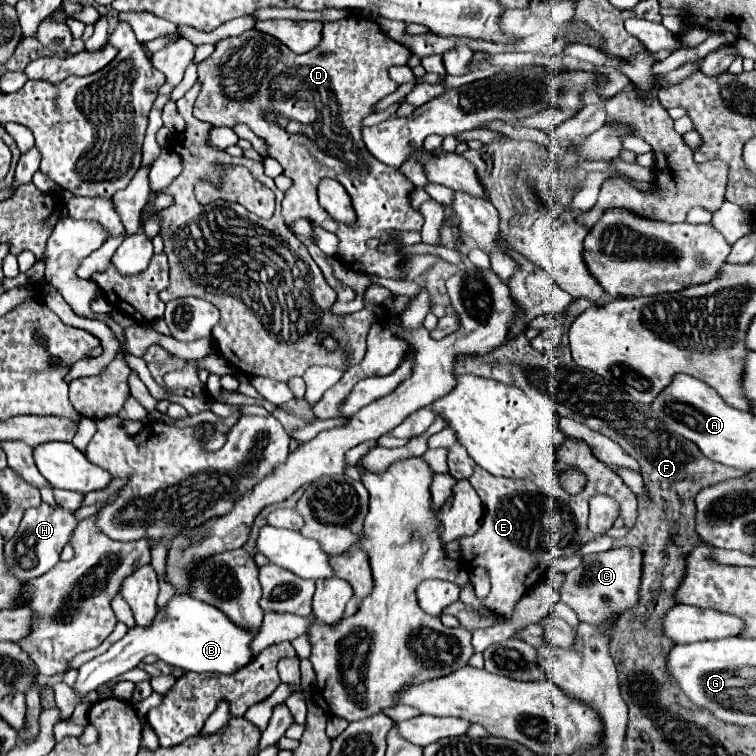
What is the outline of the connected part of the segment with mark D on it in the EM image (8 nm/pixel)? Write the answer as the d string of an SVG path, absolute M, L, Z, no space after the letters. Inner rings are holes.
M360 16L326 22L322 30L322 42L304 56L284 50L284 44L270 34L248 30L240 36L230 36L216 42L216 50L212 52L212 56L198 64L198 82L202 84L202 90L194 104L194 118L212 126L246 124L256 136L264 138L270 146L270 156L276 158L282 164L284 174L292 178L292 186L282 200L284 222L290 226L294 220L306 218L322 226L324 230L334 232L340 238L338 260L354 272L376 272L378 276L398 278L398 260L402 256L384 256L376 248L368 248L366 240L380 238L382 242L396 242L392 230L420 230L424 218L410 206L410 192L414 190L414 184L408 182L396 168L380 164L374 156L368 154L360 138L360 122L372 112L376 102L398 88L398 84L394 84L394 80L390 80L388 76L388 68L404 66L408 64L408 60L410 50L406 46L390 40L376 22ZM322 178L332 178L346 188L356 210L354 228L338 224L318 204L316 188Z

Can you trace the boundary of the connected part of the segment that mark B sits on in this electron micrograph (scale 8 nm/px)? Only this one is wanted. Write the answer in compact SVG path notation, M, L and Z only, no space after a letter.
M174 594L166 606L158 608L150 628L140 626L130 628L128 634L116 644L112 644L108 652L80 666L80 676L74 688L80 694L88 694L98 686L102 686L104 682L110 682L112 678L136 668L148 654L154 654L160 660L178 666L182 670L232 674L234 670L246 666L252 660L252 652L248 648L252 638L254 634L232 624L218 608L194 600L188 594Z

